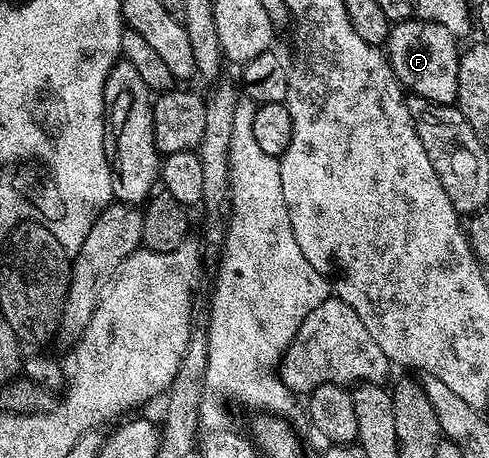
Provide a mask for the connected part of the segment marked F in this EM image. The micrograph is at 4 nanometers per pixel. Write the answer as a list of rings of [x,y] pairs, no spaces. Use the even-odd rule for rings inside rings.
[[[412,19],[399,20],[391,27],[384,45],[394,76],[407,93],[433,104],[453,105],[458,98],[459,41],[437,22]]]

